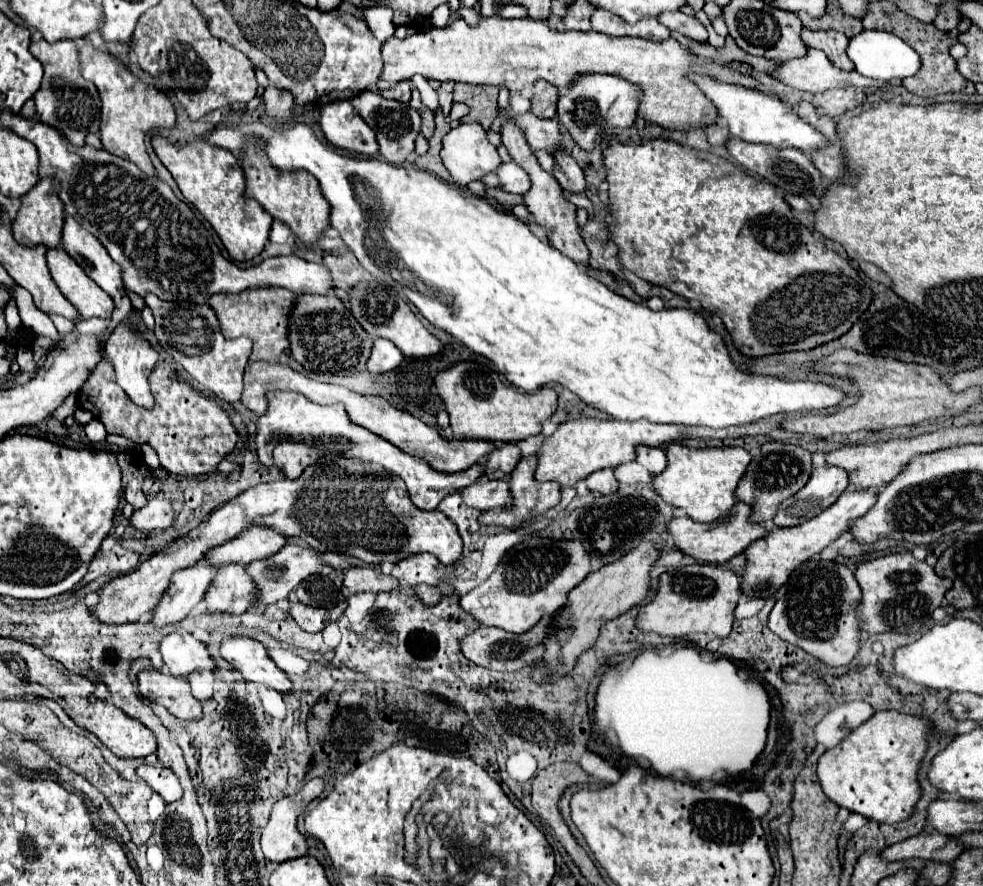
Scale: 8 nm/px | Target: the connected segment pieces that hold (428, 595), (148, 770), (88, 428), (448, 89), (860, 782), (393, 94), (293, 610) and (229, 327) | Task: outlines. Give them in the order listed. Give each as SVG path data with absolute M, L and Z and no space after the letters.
M424 584L416 588L416 594L420 596L420 600L422 600L424 604L436 604L436 602L440 600L440 596L446 594L446 592L452 592L452 588L450 588L450 586L432 588L432 586L424 586Z
M142 764L142 766L138 766L136 774L142 780L146 780L148 786L152 786L154 792L158 792L166 802L174 802L174 800L182 798L182 786L170 768Z
M90 420L86 426L84 426L84 432L88 436L90 442L104 442L106 440L106 428L104 424L100 424L100 420Z
M432 82L432 86L434 86L434 90L438 92L438 96L440 96L440 106L442 106L442 110L444 110L444 116L448 116L448 112L450 112L450 104L452 104L452 90L454 90L455 82Z
M876 712L870 720L854 728L838 746L828 748L820 760L818 760L818 780L824 790L824 794L838 806L848 808L850 812L862 814L868 820L894 824L900 820L906 820L914 804L920 798L920 786L916 780L916 770L920 764L920 758L926 752L926 734L930 732L930 726L924 718L900 714L900 712Z
M396 82L390 90L386 90L384 96L386 98L396 98L396 100L410 100L410 90L406 88L404 82Z
M290 602L288 614L300 624L300 628L304 628L306 632L320 632L324 626L328 626L330 622L338 620L338 608L312 608L300 602Z
M248 288L238 294L214 294L208 304L214 308L222 334L226 338L250 336L254 344L250 362L278 362L278 356L288 348L288 312L292 310L294 296L294 292L288 292L284 288Z

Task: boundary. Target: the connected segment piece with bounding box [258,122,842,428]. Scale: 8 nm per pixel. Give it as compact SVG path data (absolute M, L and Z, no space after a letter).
M302 122L274 126L270 136L260 136L258 140L260 140L260 146L266 152L266 156L270 158L274 168L278 168L282 172L306 170L320 182L324 198L332 206L332 214L330 214L332 226L340 232L344 244L354 252L358 262L378 282L398 288L420 310L420 314L432 326L446 330L448 334L452 334L456 340L460 340L472 352L476 352L480 356L486 356L490 362L496 364L496 368L506 376L506 380L510 384L522 388L524 392L534 392L536 388L540 388L544 384L560 382L568 390L572 390L576 396L580 396L586 404L596 406L596 408L608 412L610 416L614 416L618 420L640 420L640 418L644 418L644 420L660 422L660 424L710 426L710 428L726 428L726 426L734 426L734 424L748 424L748 422L756 422L760 418L780 414L780 412L822 410L822 408L834 406L834 404L838 404L842 400L842 392L838 388L830 388L830 386L824 386L824 384L818 384L818 382L808 382L808 380L790 382L790 380L778 380L778 378L770 378L770 376L752 376L752 374L740 372L732 364L722 338L718 334L714 334L706 326L706 322L704 322L704 318L700 314L694 314L694 312L684 310L684 308L670 308L670 310L654 312L648 306L636 304L636 302L632 302L632 300L628 300L624 296L614 294L602 282L598 282L596 278L592 278L590 274L580 270L580 266L576 262L572 262L568 256L560 254L550 244L538 240L522 220L514 218L512 214L506 214L506 212L498 210L496 206L488 204L486 200L482 200L482 198L478 198L478 196L474 196L474 194L470 194L470 192L466 192L462 188L456 188L456 186L444 182L442 178L434 176L432 172L420 170L416 166L410 166L410 168L408 166L394 166L394 164L388 164L388 162L376 160L376 158L350 158L350 156L344 156L334 146L324 144L314 134L314 130L308 124L302 124Z

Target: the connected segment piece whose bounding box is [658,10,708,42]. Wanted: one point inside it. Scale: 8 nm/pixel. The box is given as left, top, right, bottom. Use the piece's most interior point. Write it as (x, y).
(688, 25)

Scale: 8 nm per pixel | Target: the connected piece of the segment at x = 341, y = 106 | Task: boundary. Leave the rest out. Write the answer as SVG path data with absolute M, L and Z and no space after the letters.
M334 100L320 108L320 128L326 140L338 148L374 156L378 142L372 128L354 110L350 100Z

